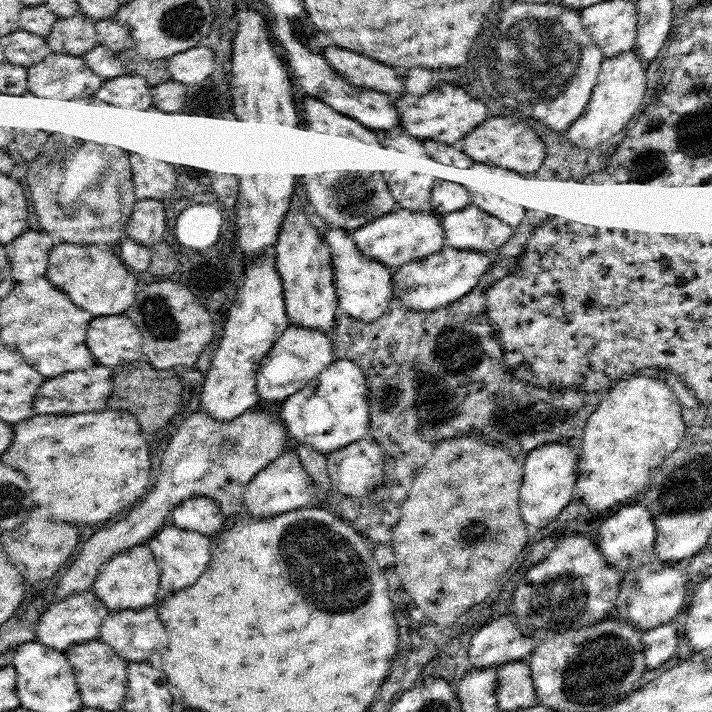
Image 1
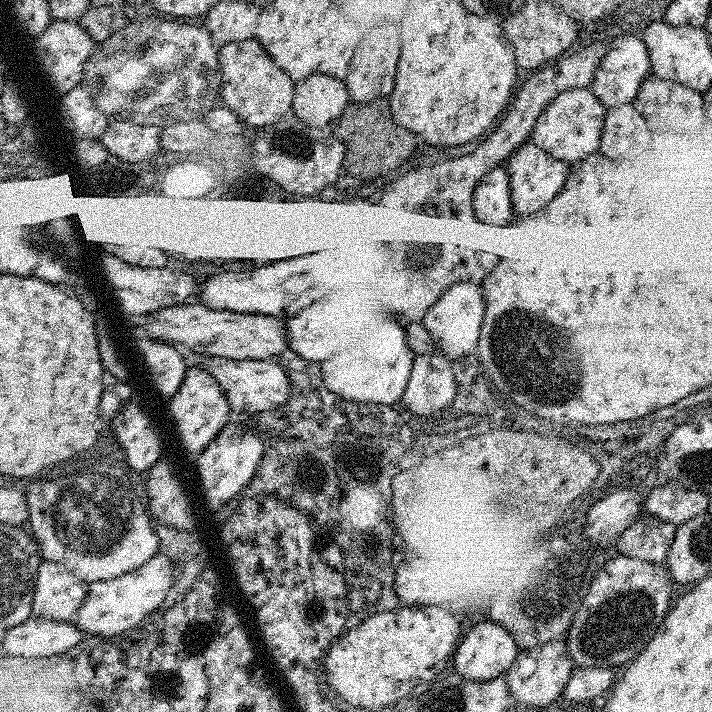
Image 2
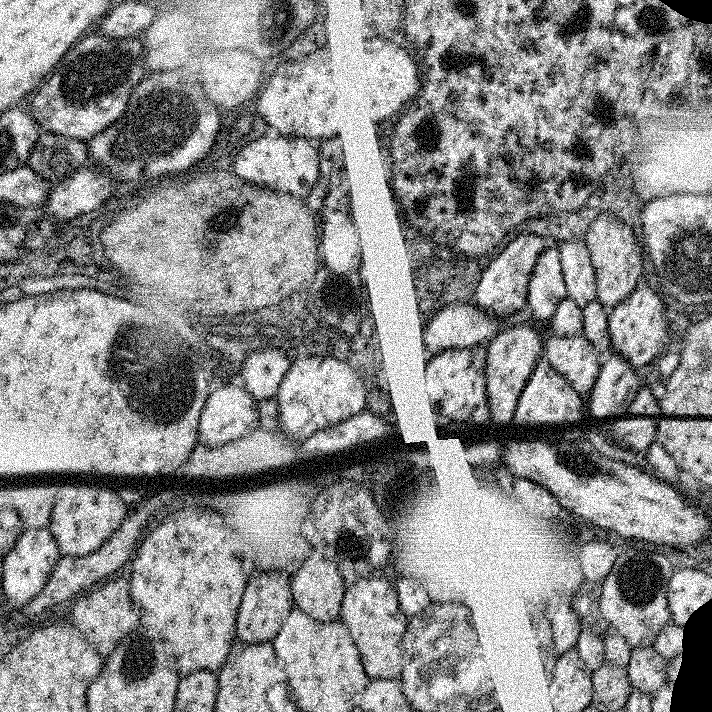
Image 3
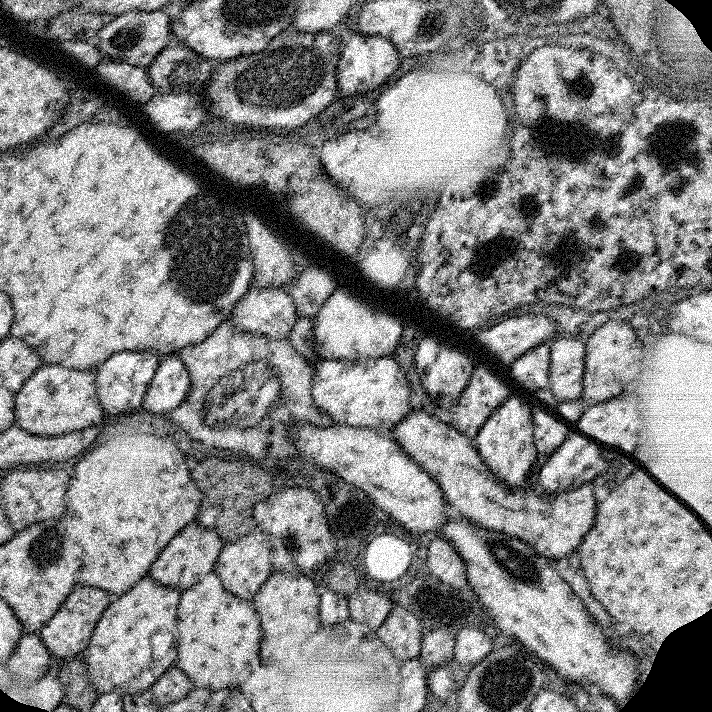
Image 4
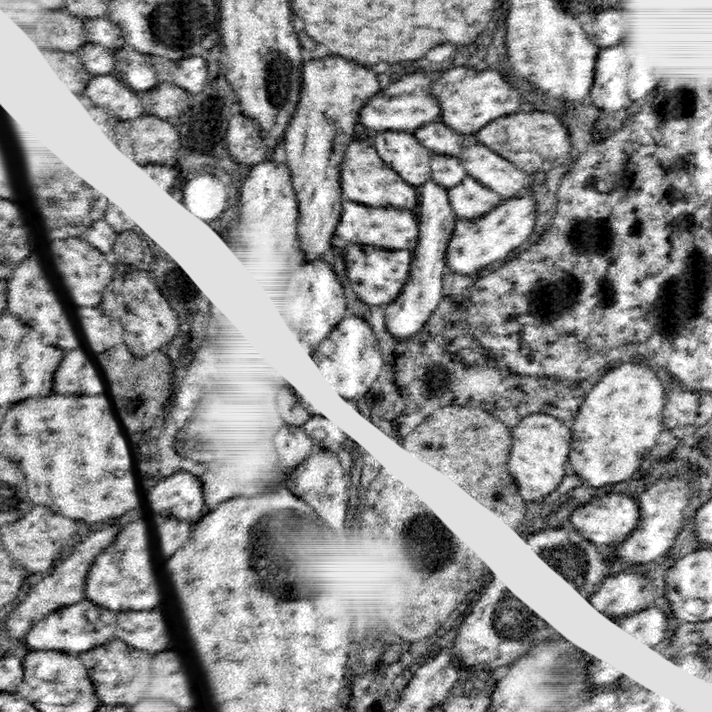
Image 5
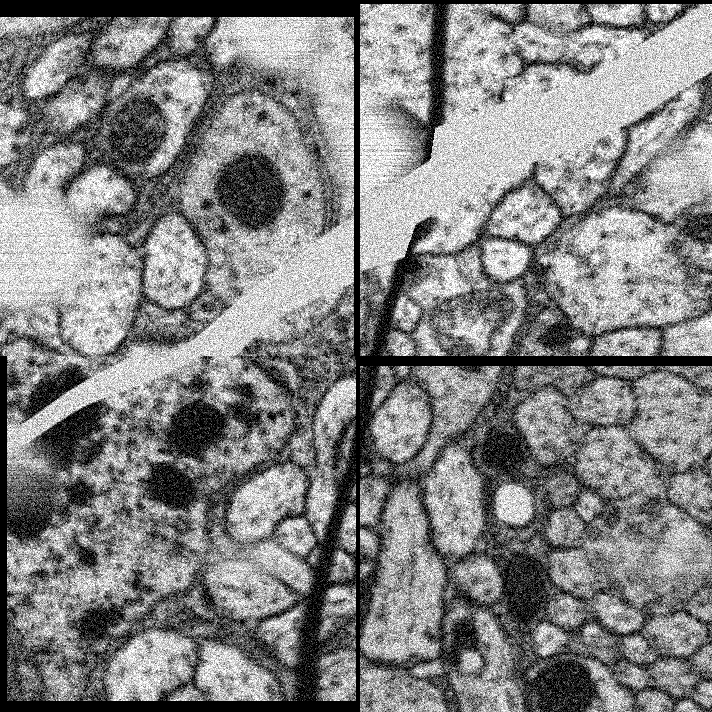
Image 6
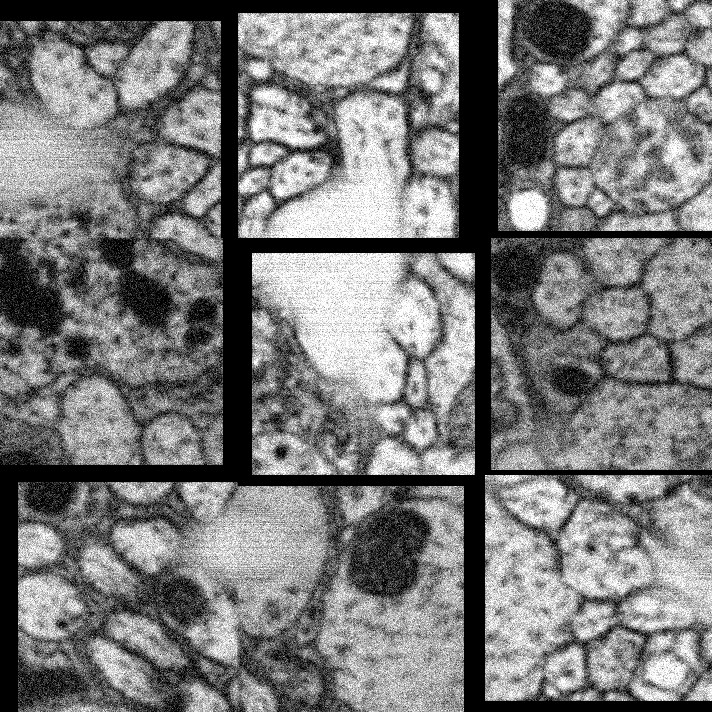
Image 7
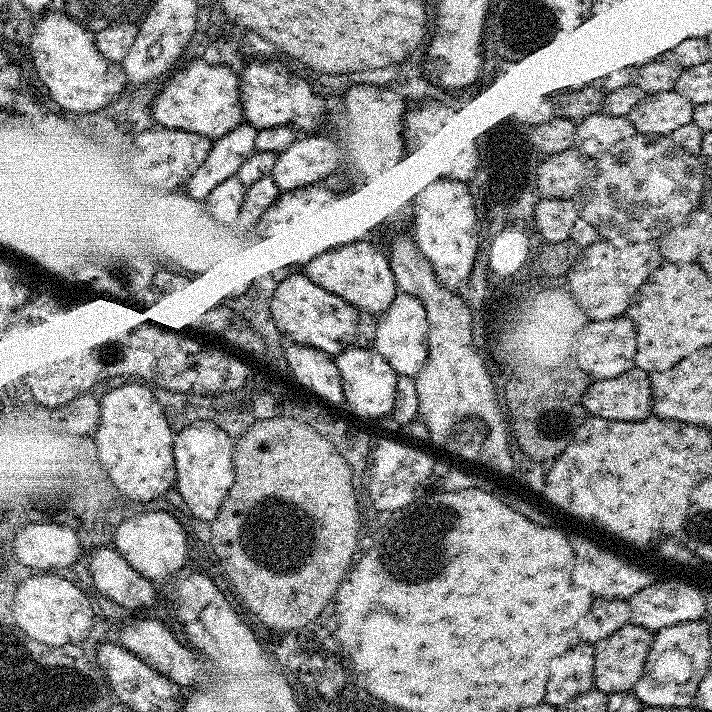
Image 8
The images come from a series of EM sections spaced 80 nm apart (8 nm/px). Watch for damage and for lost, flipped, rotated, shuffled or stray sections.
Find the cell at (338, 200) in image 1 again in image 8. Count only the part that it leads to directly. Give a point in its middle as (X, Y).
(293, 213)

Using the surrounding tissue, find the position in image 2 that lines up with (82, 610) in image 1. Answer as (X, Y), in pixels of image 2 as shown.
(603, 83)

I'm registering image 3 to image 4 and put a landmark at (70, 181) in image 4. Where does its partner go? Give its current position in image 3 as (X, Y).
(0, 364)

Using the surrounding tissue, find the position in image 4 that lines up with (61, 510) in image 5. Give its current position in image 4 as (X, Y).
(70, 493)

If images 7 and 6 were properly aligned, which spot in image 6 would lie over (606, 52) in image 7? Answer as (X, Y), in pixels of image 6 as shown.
(610, 664)

